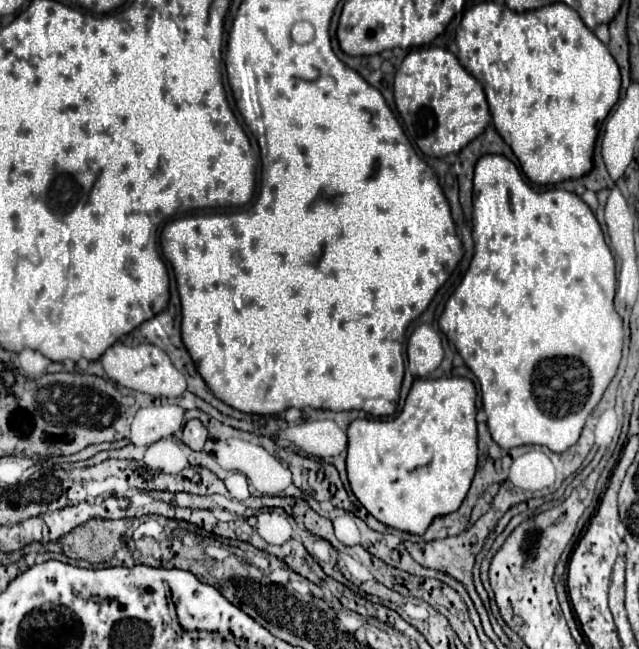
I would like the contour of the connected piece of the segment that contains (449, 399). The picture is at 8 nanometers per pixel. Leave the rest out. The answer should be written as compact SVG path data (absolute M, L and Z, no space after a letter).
M416 379L404 409L392 419L356 419L348 425L348 481L356 499L388 527L424 535L436 517L454 513L476 473L476 389L470 379Z

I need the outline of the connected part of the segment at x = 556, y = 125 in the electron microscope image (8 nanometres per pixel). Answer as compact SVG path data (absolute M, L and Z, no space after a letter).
M478 3L464 13L456 43L460 63L484 85L498 135L512 147L532 183L556 185L592 171L598 129L620 95L620 69L608 47L582 23L572 7L552 3L528 13L514 13L496 3Z

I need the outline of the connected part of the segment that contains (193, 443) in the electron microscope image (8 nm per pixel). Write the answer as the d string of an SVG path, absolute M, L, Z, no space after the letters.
M190 419L184 427L184 435L182 435L182 441L194 449L194 451L202 451L204 449L204 443L208 439L208 431L206 427L198 421L198 419Z

